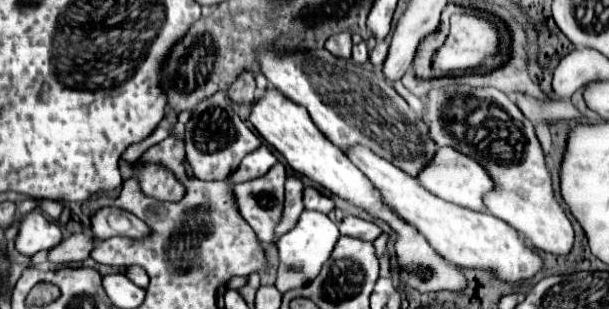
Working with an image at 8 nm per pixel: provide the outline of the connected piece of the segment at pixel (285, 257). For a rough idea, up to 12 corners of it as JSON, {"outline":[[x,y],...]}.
{"outline":[[304,211],[276,243],[276,289],[306,287],[328,261],[338,227]]}

